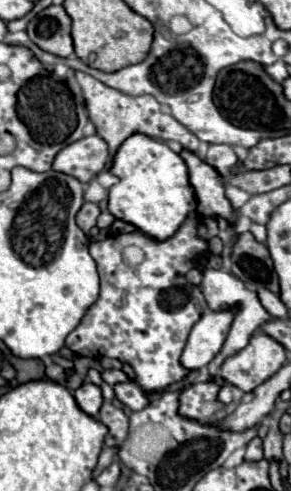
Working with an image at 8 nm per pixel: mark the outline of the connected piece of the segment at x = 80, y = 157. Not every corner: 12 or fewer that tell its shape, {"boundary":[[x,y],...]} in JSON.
{"boundary":[[91,135],[63,147],[53,169],[89,183],[107,165],[107,143]]}

